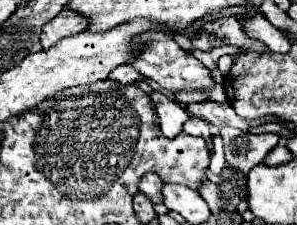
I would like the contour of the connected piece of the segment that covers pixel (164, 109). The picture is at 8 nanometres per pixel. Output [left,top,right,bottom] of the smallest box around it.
[151,92,189,138]

